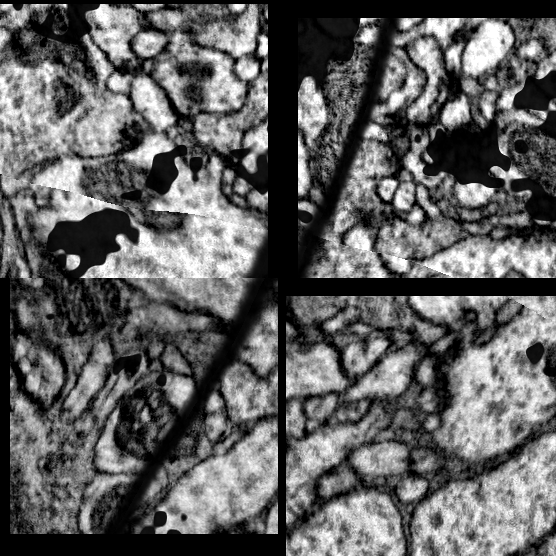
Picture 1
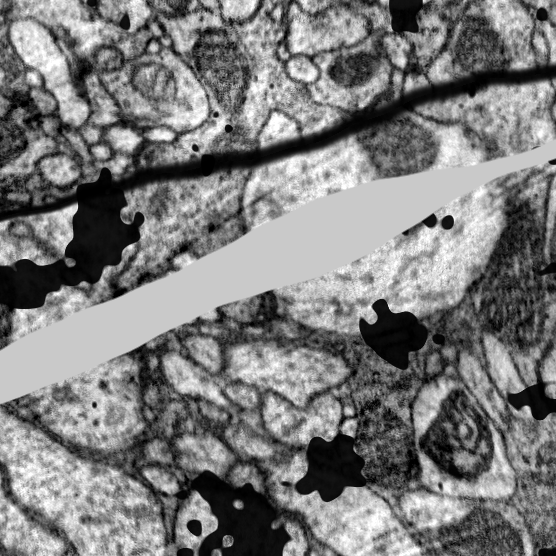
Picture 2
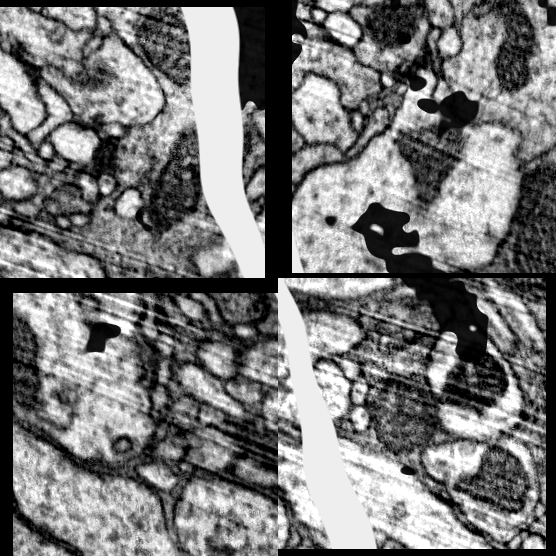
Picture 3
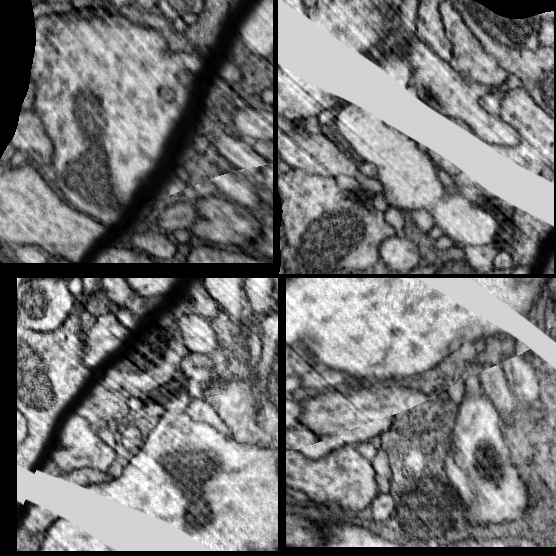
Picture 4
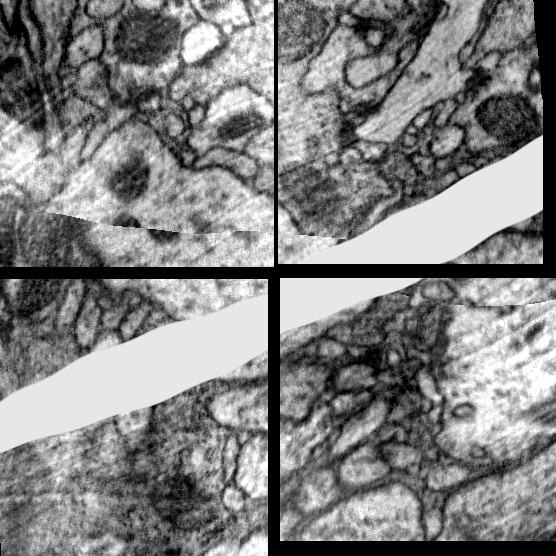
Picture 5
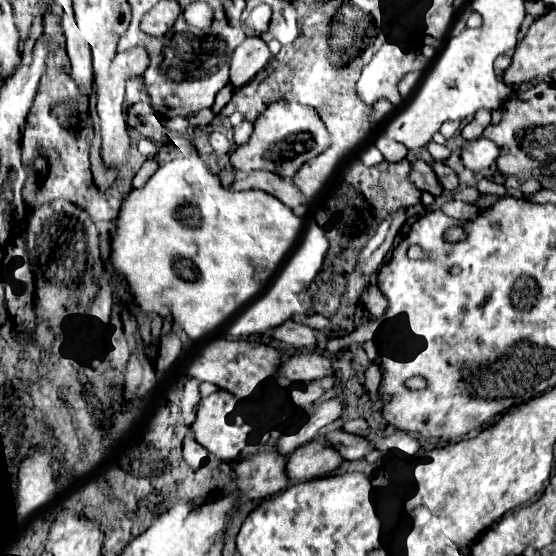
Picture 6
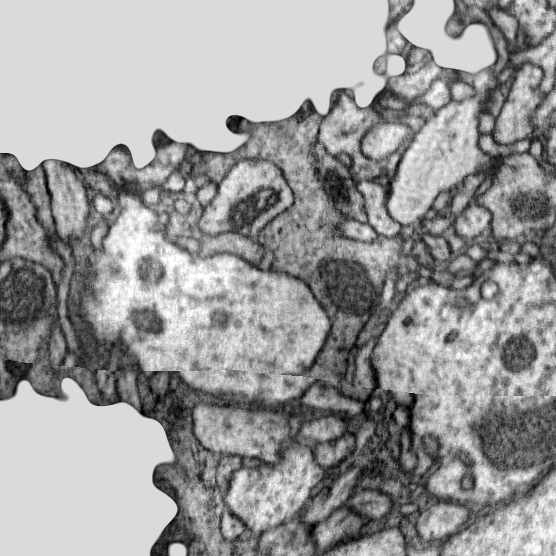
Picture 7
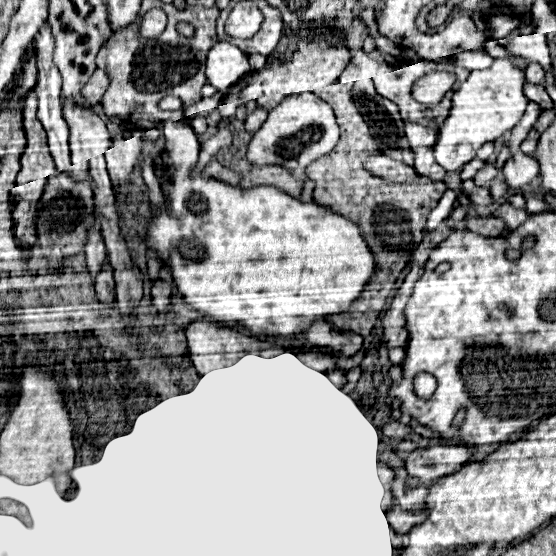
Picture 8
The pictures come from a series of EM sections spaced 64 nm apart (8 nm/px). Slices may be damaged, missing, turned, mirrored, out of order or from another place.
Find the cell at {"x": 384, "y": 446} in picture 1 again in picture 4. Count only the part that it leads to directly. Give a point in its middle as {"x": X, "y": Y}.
{"x": 219, "y": 221}

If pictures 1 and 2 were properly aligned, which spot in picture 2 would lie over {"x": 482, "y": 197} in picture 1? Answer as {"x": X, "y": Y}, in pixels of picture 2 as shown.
{"x": 55, "y": 179}

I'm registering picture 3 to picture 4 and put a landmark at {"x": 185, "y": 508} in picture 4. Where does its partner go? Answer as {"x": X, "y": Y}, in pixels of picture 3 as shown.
{"x": 413, "y": 195}

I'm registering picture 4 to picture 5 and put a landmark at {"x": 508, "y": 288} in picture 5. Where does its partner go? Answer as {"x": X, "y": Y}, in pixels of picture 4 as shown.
{"x": 118, "y": 68}

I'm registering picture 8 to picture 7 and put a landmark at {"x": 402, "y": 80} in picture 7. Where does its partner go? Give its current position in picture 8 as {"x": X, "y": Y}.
{"x": 425, "y": 35}

